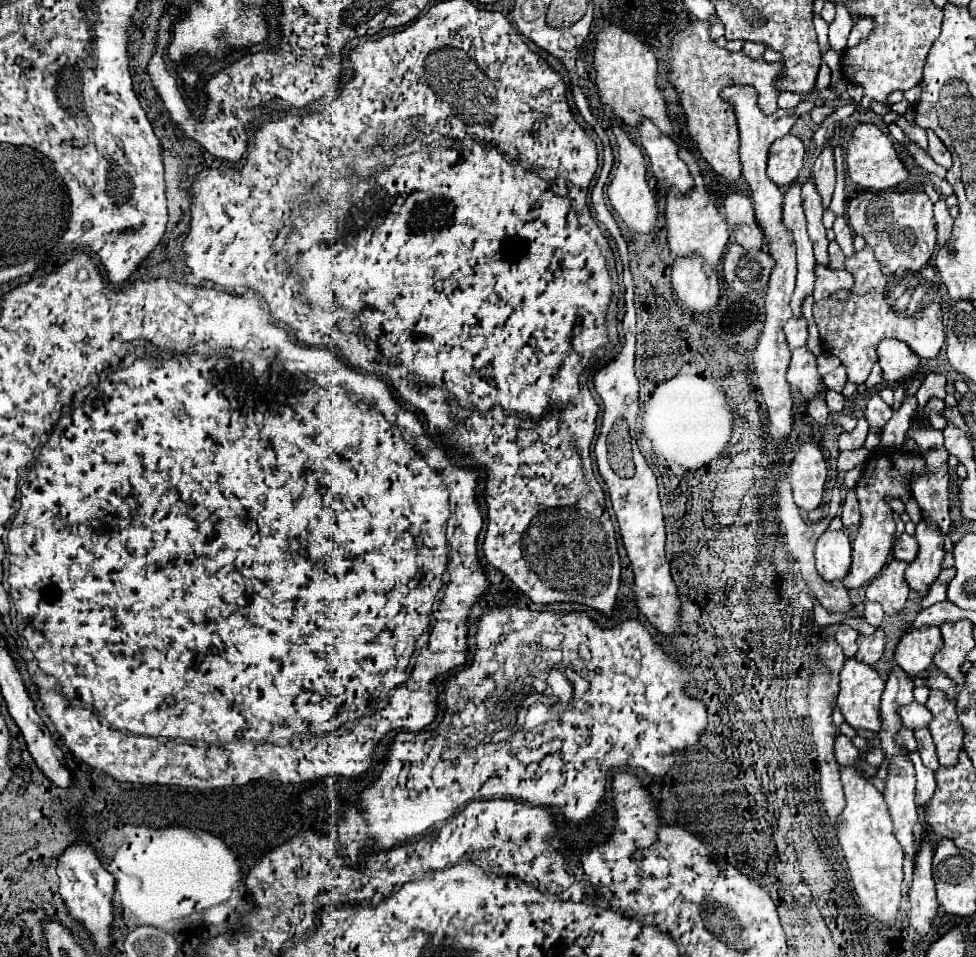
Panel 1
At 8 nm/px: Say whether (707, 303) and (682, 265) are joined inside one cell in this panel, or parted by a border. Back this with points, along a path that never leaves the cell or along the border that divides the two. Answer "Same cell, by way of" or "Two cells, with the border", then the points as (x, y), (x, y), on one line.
Same cell, by way of (694, 283)

